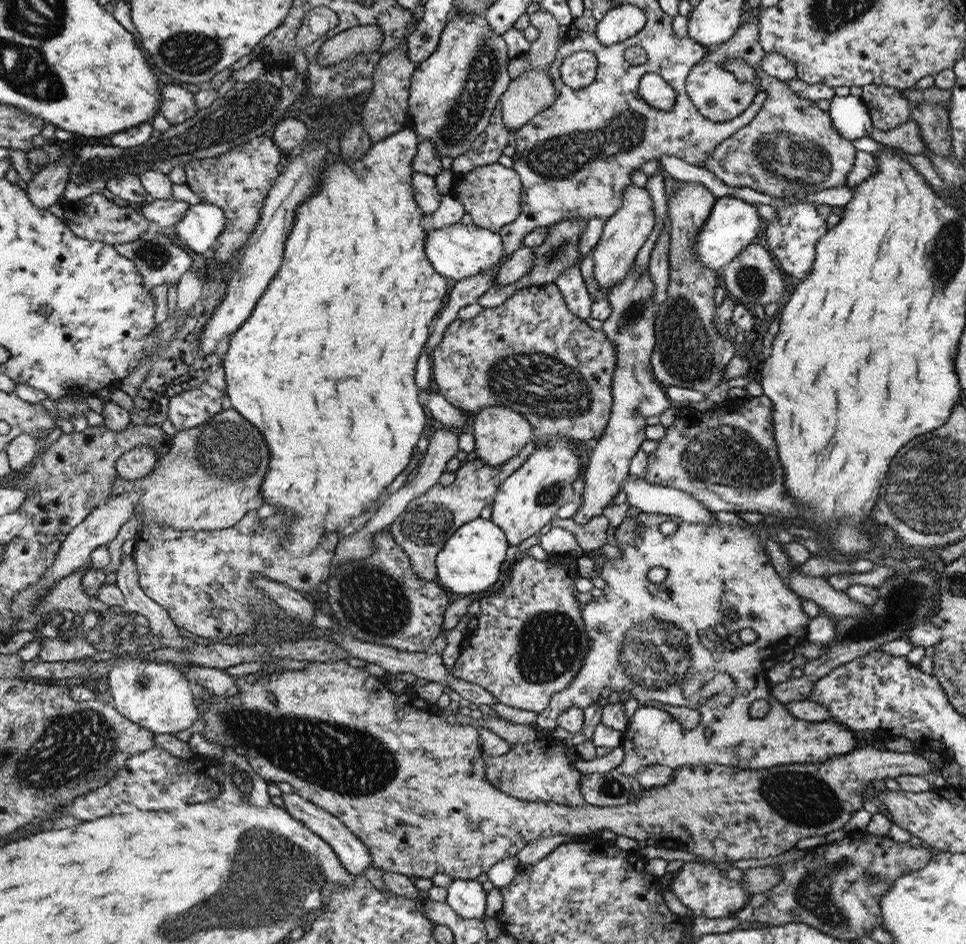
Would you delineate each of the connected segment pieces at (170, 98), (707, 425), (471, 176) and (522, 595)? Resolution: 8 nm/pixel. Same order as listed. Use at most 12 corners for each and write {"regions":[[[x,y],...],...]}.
{"regions":[[[182,85],[162,86],[160,114],[172,125],[197,114],[195,96]],[[766,395],[680,410],[648,482],[791,518]],[[496,162],[456,175],[449,195],[476,226],[519,218],[523,184]],[[578,555],[514,559],[454,677],[538,713],[591,646]]]}

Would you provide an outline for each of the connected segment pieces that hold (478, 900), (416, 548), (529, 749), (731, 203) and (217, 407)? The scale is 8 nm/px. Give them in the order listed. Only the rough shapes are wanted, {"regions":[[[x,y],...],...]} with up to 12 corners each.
{"regions":[[[453,879],[445,902],[462,918],[482,919],[482,883]],[[530,441],[497,467],[466,460],[450,486],[412,500],[388,532],[414,573],[438,582],[436,556],[493,506]],[[549,729],[487,758],[487,777],[528,802],[586,804],[576,754]],[[717,199],[693,251],[720,272],[765,223],[754,203]],[[206,382],[170,398],[177,431],[222,411],[222,392]]]}

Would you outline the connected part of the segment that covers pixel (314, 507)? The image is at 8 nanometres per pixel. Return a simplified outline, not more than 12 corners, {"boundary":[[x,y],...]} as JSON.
{"boundary":[[408,127],[334,150],[230,339],[280,546],[382,499],[448,280]]}

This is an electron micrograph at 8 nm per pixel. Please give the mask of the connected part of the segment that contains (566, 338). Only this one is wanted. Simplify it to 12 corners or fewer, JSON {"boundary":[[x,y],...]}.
{"boundary":[[554,283],[454,320],[429,356],[460,409],[597,440],[618,350]]}

